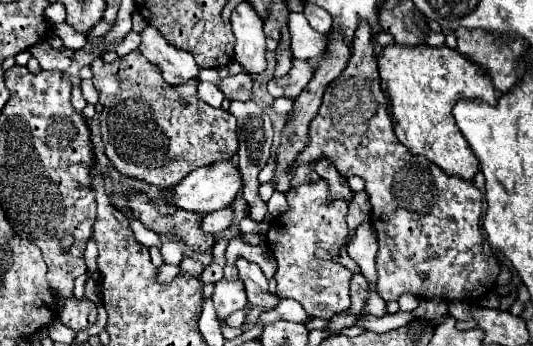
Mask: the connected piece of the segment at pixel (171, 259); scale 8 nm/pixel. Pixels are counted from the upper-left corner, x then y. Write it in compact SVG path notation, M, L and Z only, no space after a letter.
M166 242L166 244L162 244L160 252L162 252L162 258L164 258L164 264L178 266L182 262L182 258L184 258L182 246L178 242Z

